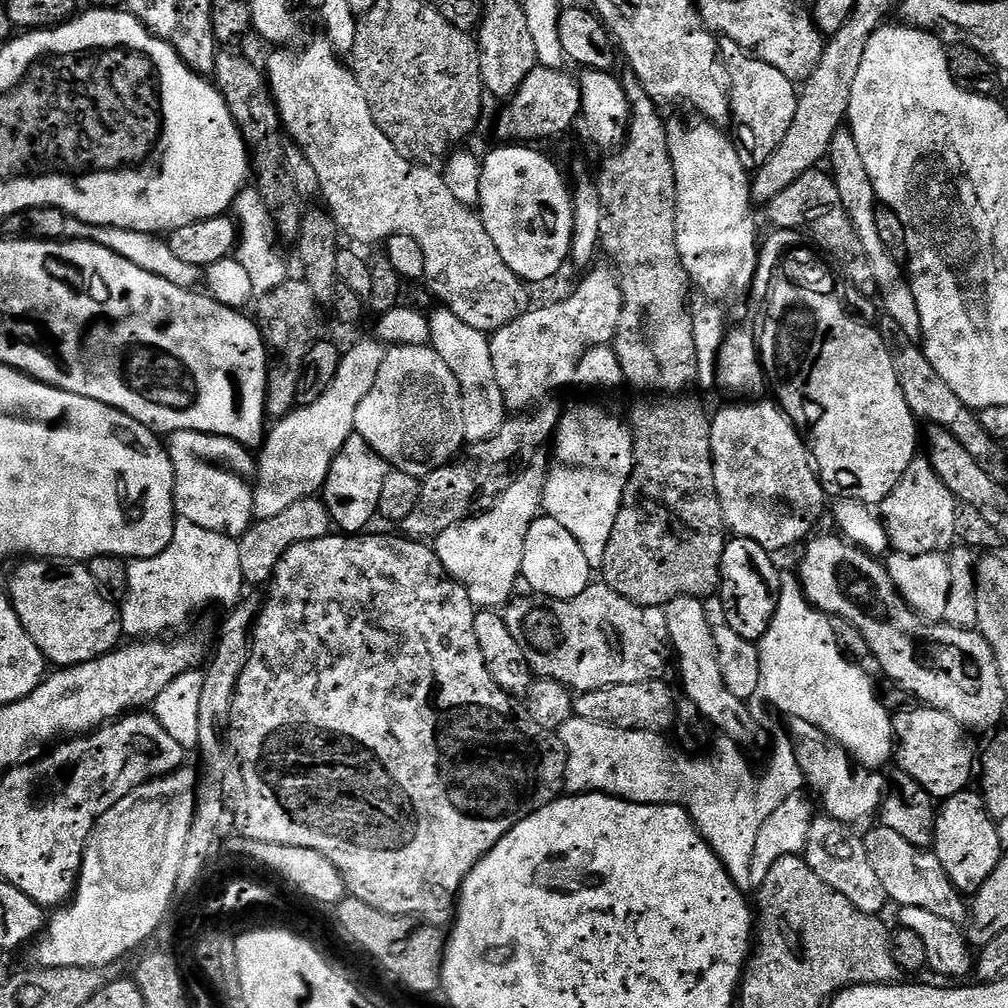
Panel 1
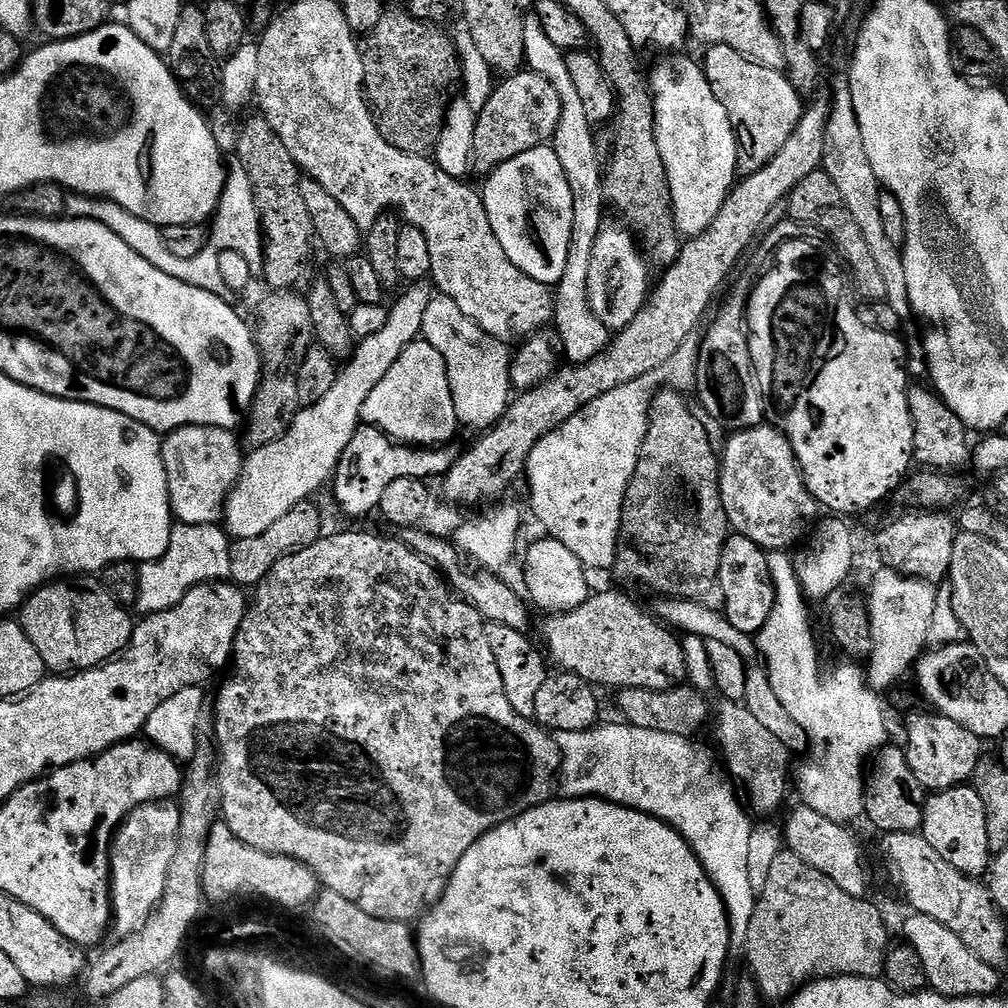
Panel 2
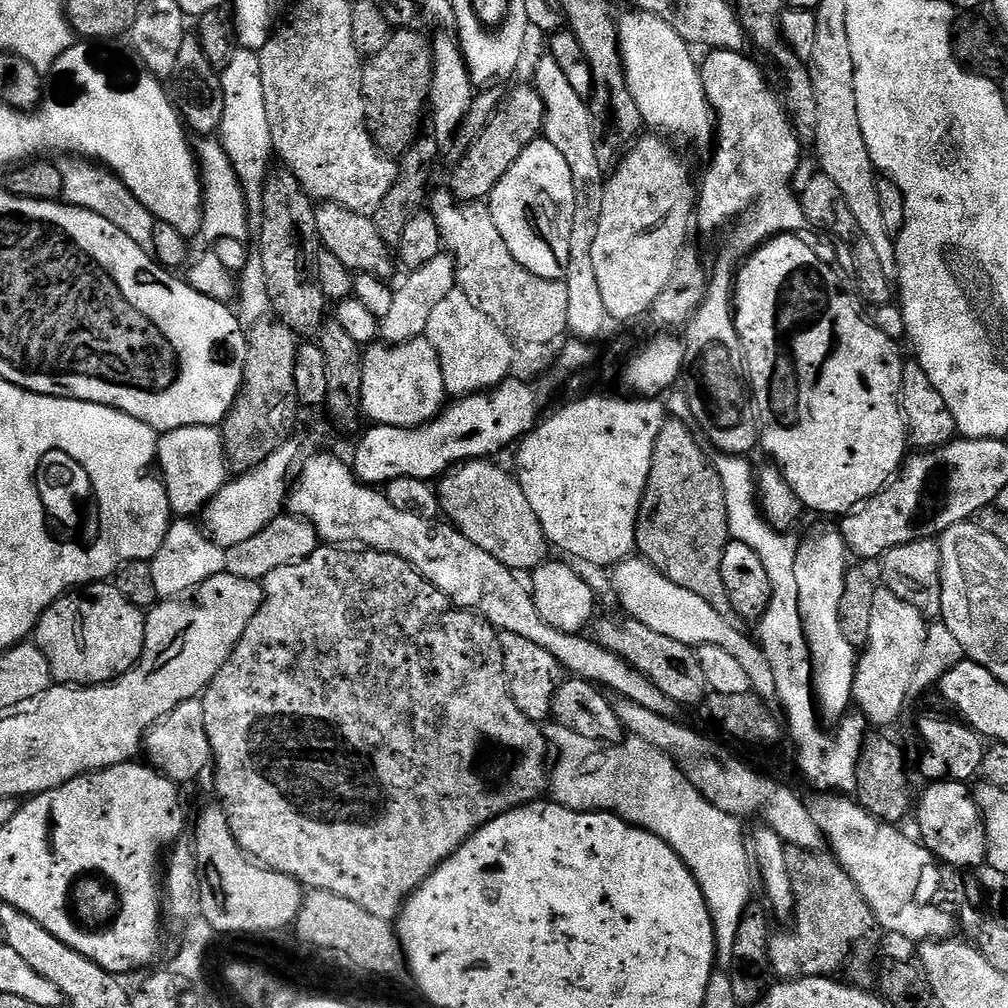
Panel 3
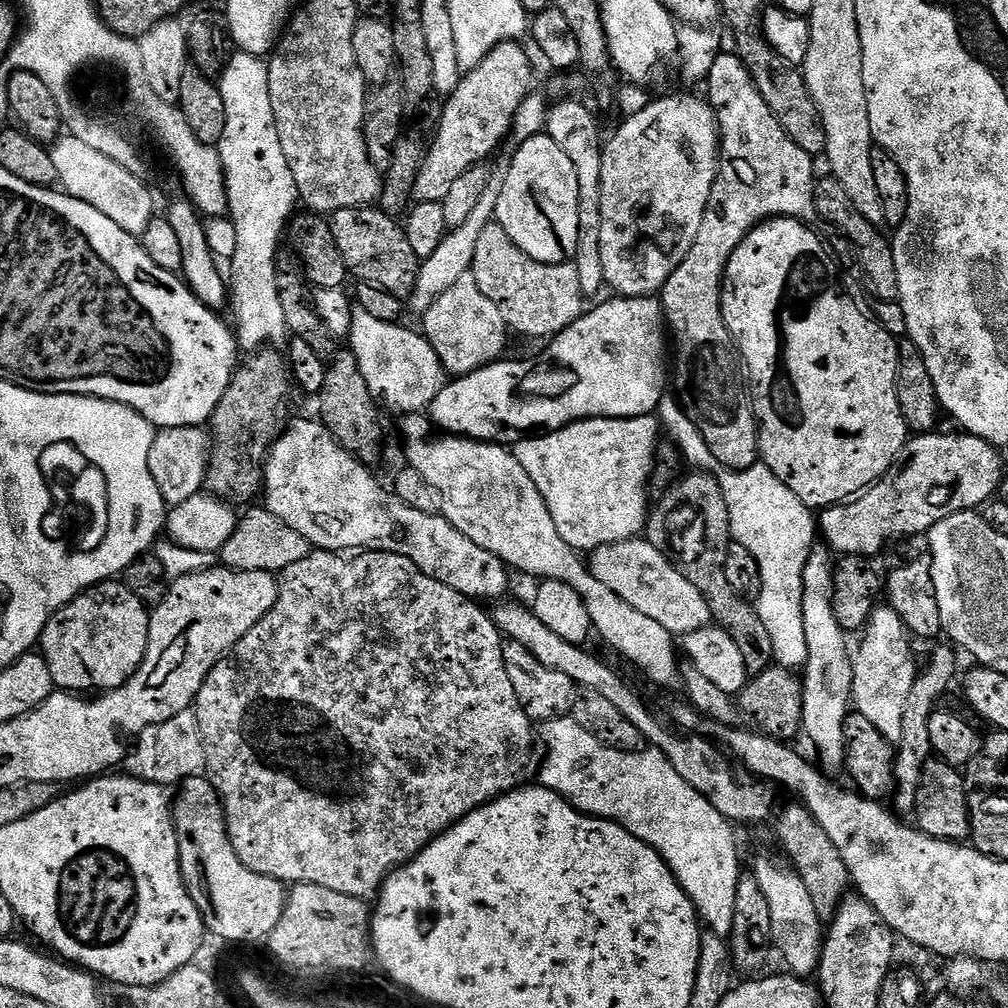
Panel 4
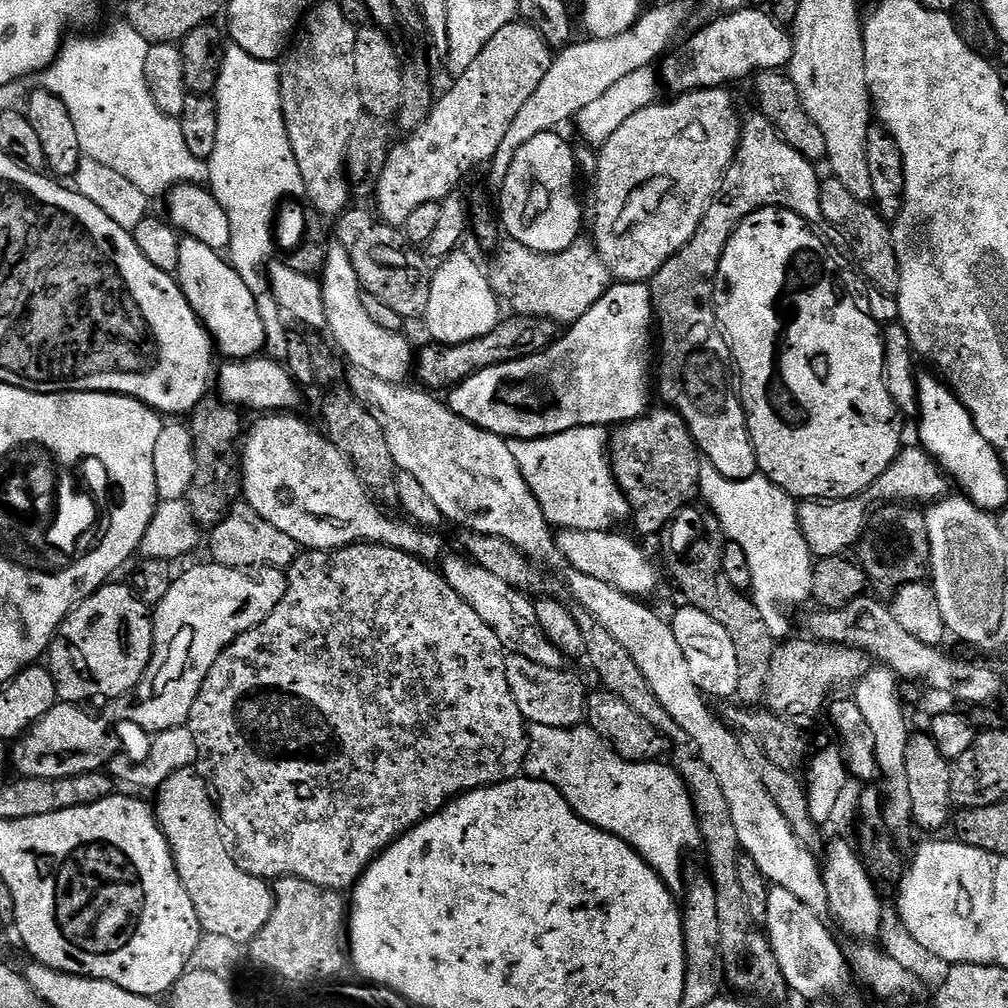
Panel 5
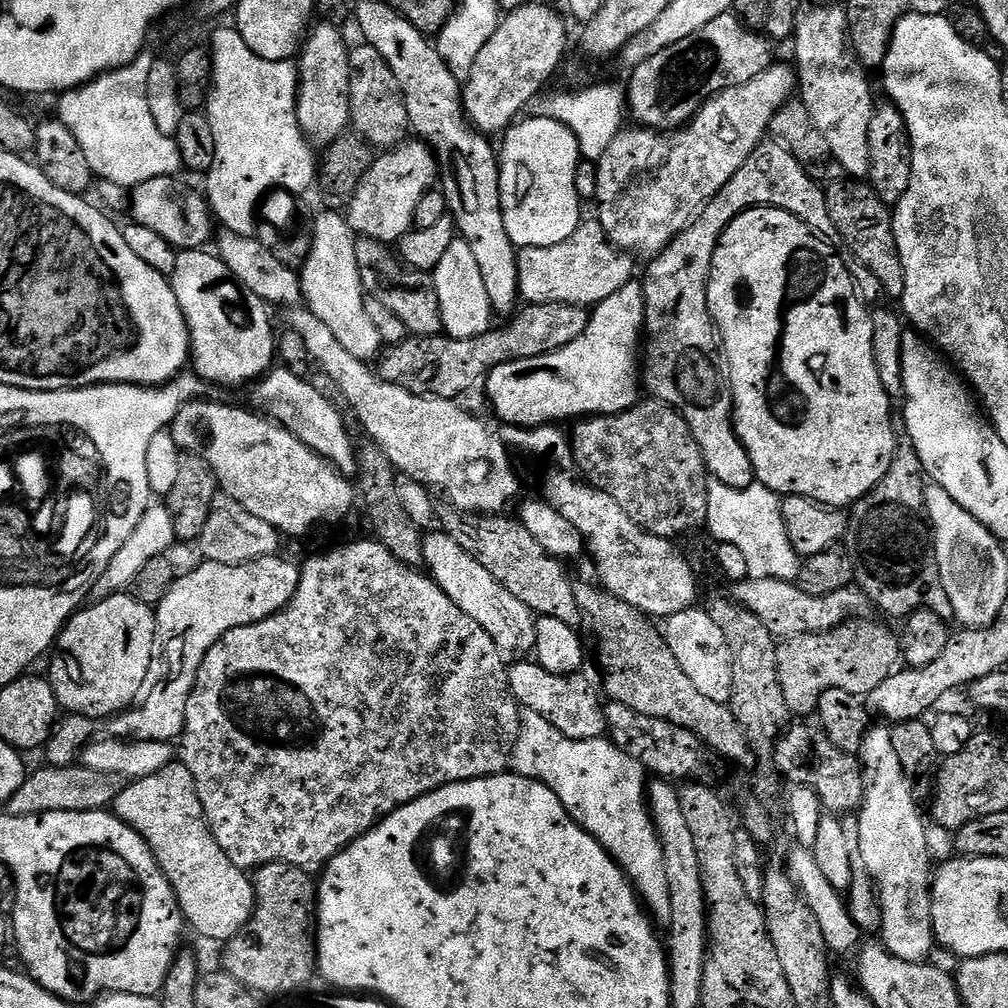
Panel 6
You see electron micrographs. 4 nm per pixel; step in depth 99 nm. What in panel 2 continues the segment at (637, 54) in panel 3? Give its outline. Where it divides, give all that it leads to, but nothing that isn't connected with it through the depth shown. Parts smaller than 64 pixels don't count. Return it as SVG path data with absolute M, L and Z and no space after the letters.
M676 54L665 64L651 69L650 83L654 100L654 118L656 119L656 137L658 150L662 153L662 162L666 166L666 178L672 195L672 213L676 223L676 231L681 237L691 238L702 234L718 217L723 204L733 192L737 183L736 168L741 167L742 153L736 143L736 129L730 122L730 114L726 114L726 106L718 102L710 82L706 78L703 67L686 57Z

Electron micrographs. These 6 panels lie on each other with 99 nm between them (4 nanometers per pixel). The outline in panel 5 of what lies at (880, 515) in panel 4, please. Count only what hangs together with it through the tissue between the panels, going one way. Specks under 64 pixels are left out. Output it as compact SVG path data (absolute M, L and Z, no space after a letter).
M901 447L900 453L896 455L896 461L868 487L866 495L851 496L845 500L805 500L797 507L802 538L806 538L806 546L813 554L820 558L843 556L850 550L847 548L855 549L859 545L860 535L864 533L870 515L868 498L884 499L880 501L891 502L896 506L931 506L949 495L950 480L944 469L930 453L924 451L923 447L915 447Z

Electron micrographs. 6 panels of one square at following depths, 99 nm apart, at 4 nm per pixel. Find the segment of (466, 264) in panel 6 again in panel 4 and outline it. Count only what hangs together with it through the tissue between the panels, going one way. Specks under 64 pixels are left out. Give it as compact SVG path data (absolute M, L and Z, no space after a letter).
M470 274L458 278L458 282L454 282L454 286L450 286L450 290L446 290L446 294L442 294L442 298L438 298L438 302L434 302L434 306L430 306L430 310L423 313L422 320L422 335L438 354L440 365L449 377L465 376L474 370L484 368L487 364L495 364L505 355L504 347L508 344L508 336L510 337L508 324L498 311L498 306L494 306L494 302L490 302L490 298L486 298L482 290L478 290L478 282L474 282Z

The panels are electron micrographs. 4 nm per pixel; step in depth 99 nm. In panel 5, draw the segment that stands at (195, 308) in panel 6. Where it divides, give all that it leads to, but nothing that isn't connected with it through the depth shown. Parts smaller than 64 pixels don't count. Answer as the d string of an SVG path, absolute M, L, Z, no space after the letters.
M191 238L181 239L176 272L188 305L195 310L215 347L225 352L225 357L255 357L265 347L264 324L258 314L256 295L217 249Z

